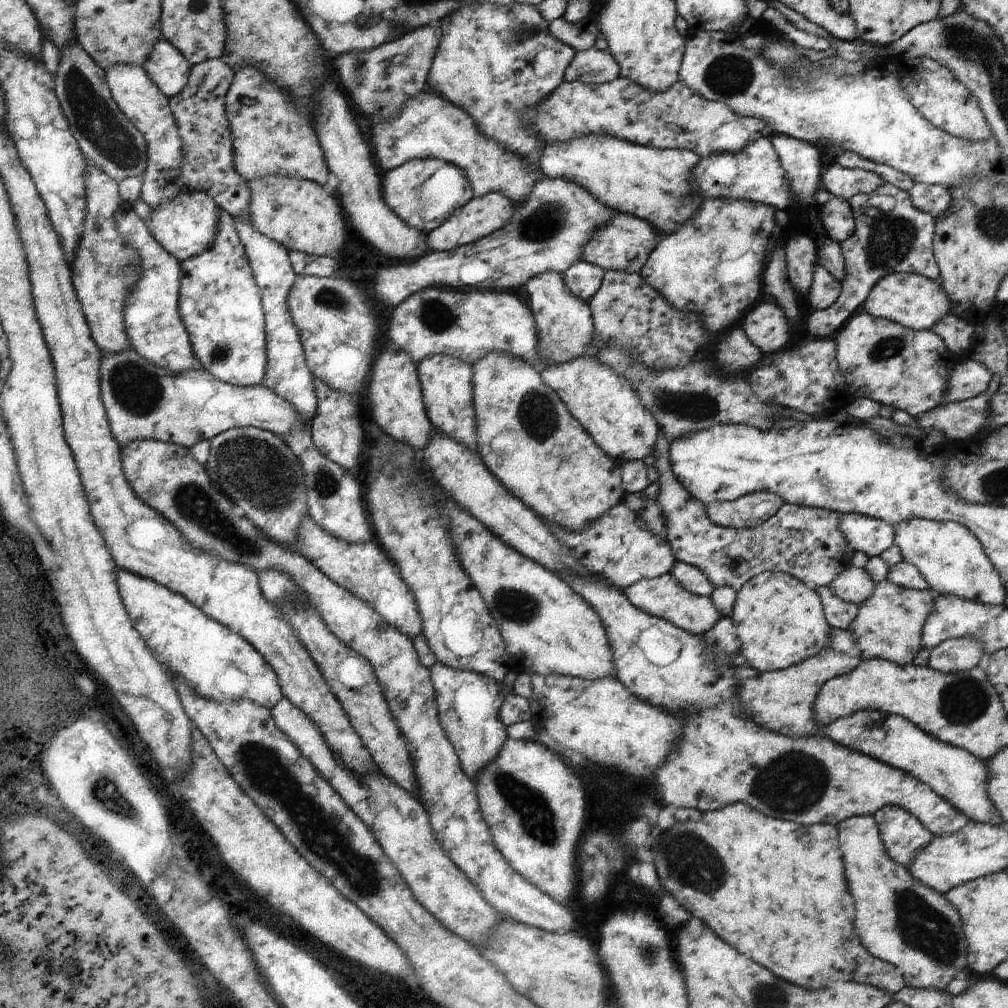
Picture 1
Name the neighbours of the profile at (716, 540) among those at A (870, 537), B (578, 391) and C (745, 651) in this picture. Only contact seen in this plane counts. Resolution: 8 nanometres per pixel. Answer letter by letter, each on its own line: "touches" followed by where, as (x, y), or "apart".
A: touches (842, 534)
B: touches (654, 444)
C: touches (775, 571)

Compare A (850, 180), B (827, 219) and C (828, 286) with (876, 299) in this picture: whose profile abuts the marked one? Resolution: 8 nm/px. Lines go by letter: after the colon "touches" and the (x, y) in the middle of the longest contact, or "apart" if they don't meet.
A: apart
B: apart
C: apart

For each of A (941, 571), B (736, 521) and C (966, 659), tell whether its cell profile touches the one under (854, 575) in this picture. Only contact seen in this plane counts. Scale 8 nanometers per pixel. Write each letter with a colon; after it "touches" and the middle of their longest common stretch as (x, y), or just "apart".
A: apart
B: apart
C: apart

